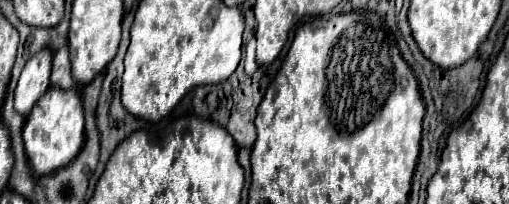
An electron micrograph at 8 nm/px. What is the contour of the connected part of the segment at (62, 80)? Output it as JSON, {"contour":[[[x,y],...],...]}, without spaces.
{"contour":[[[60,47],[54,53],[54,63],[52,63],[52,87],[62,87],[62,89],[72,89],[76,85],[70,69],[70,59],[68,59],[68,47]]]}

